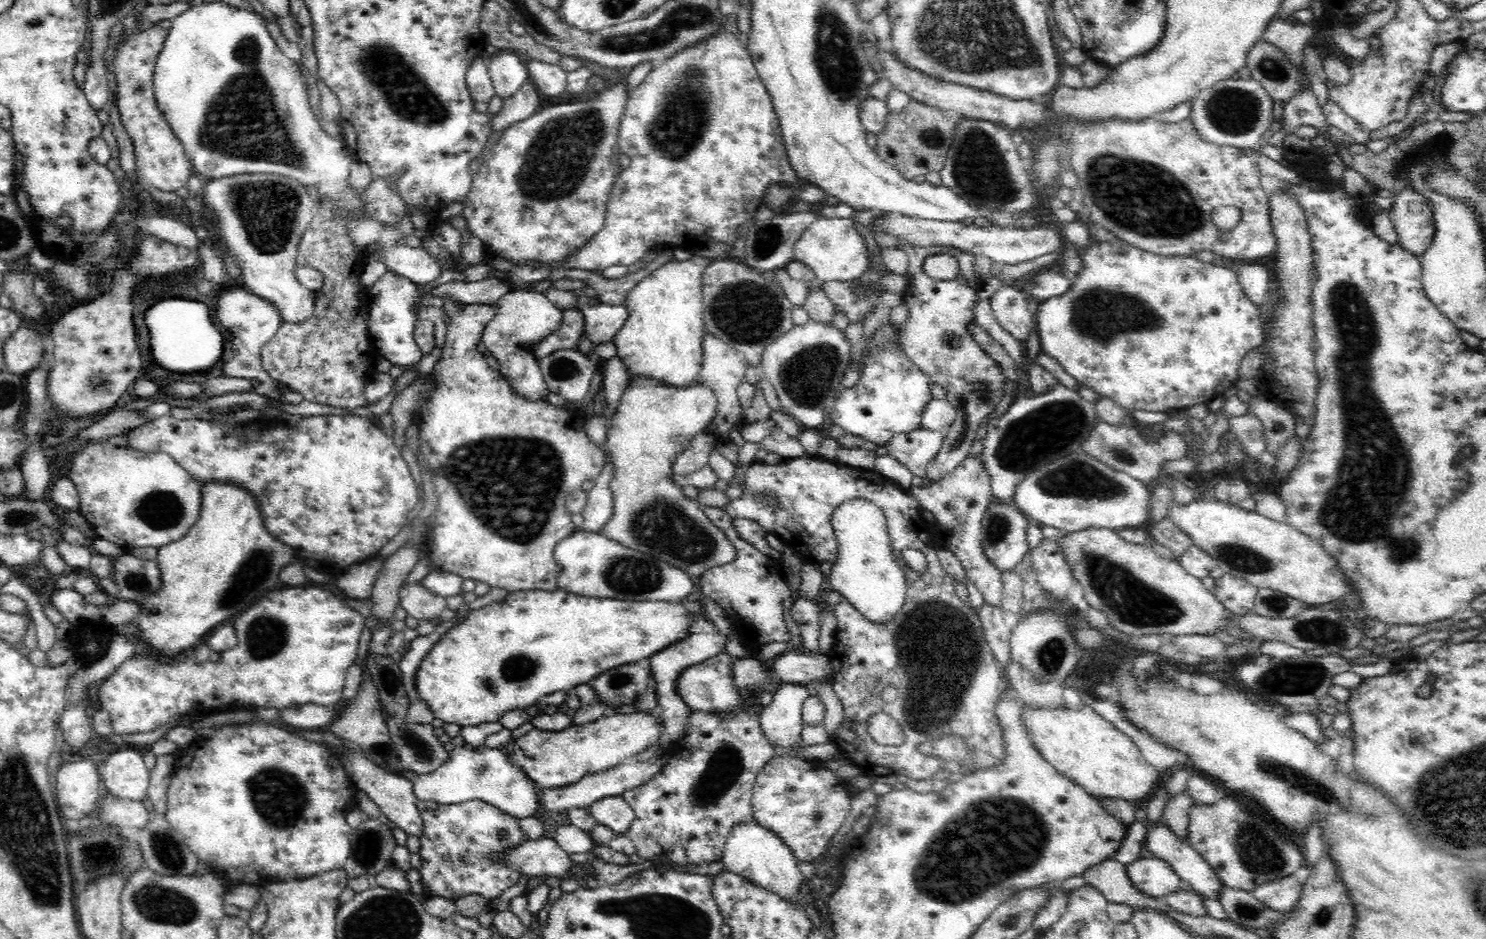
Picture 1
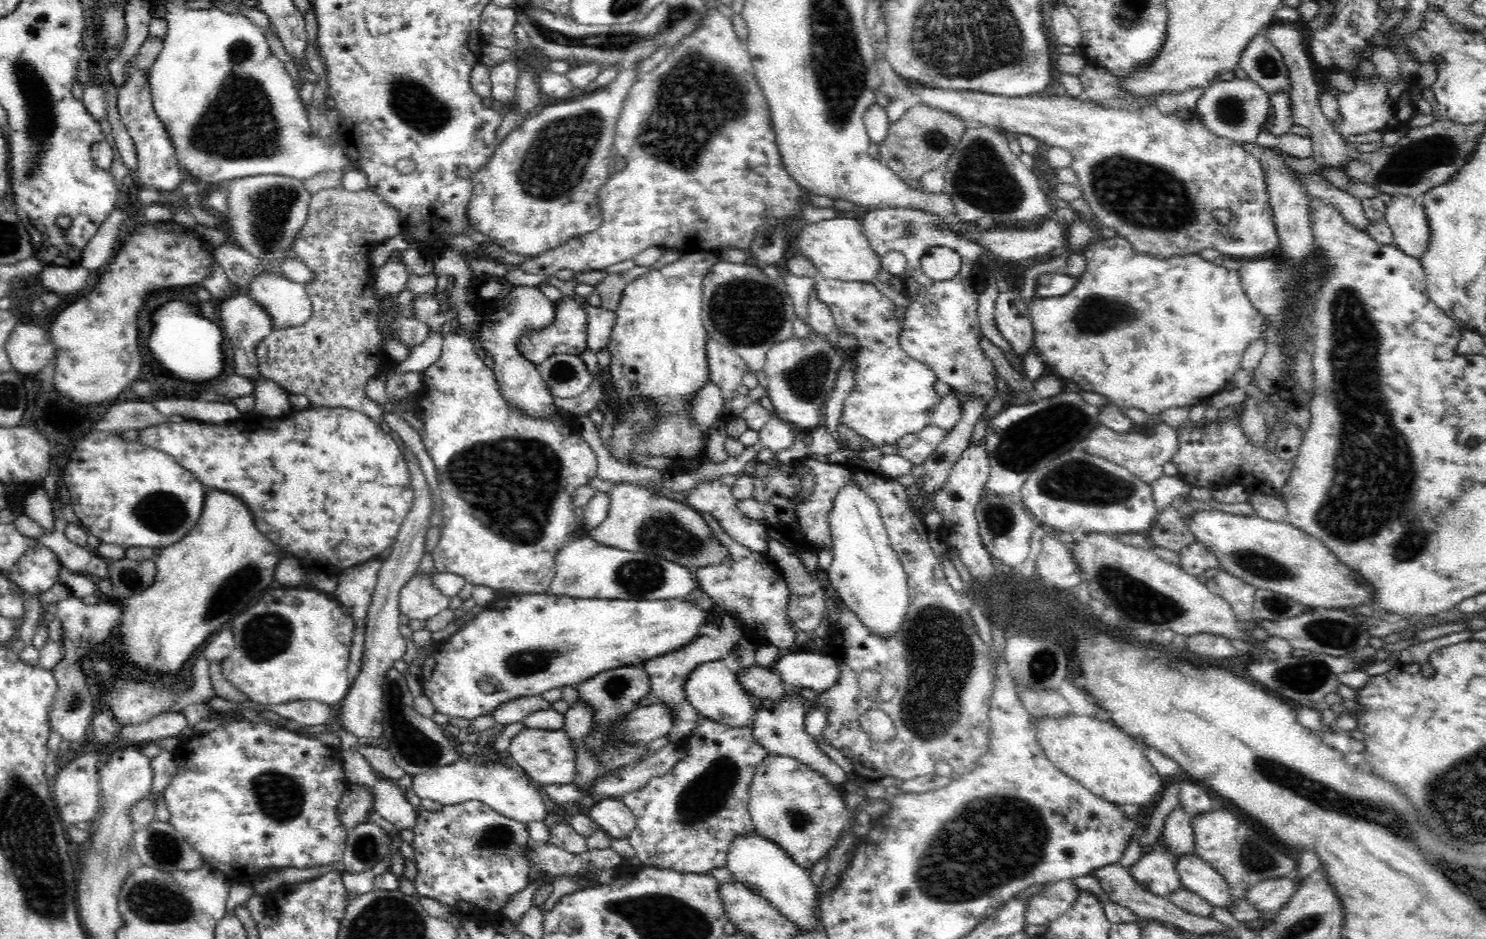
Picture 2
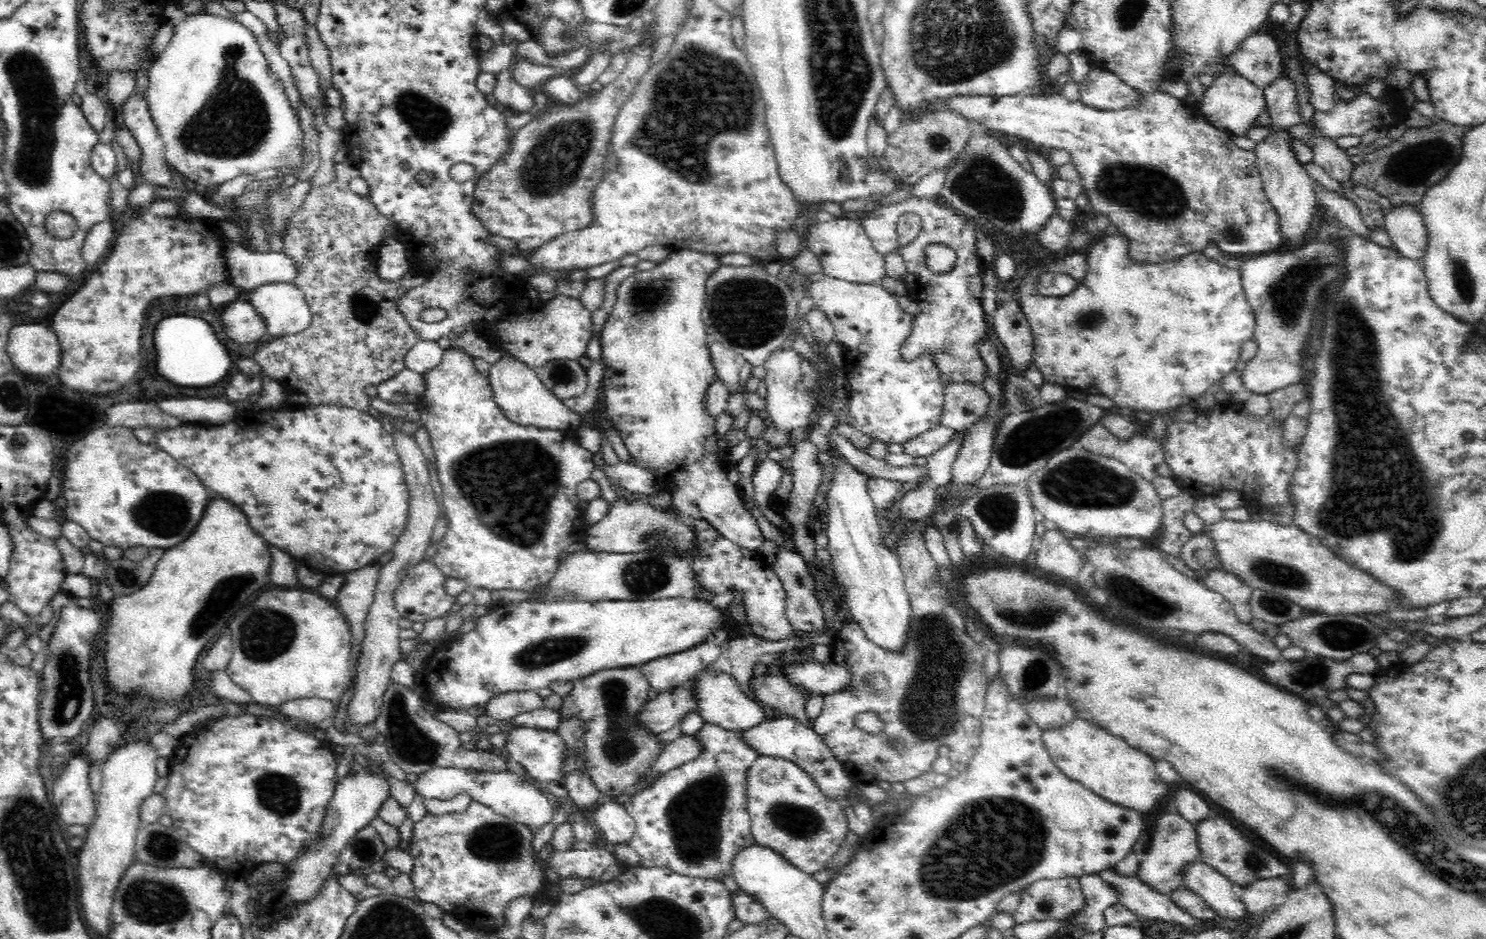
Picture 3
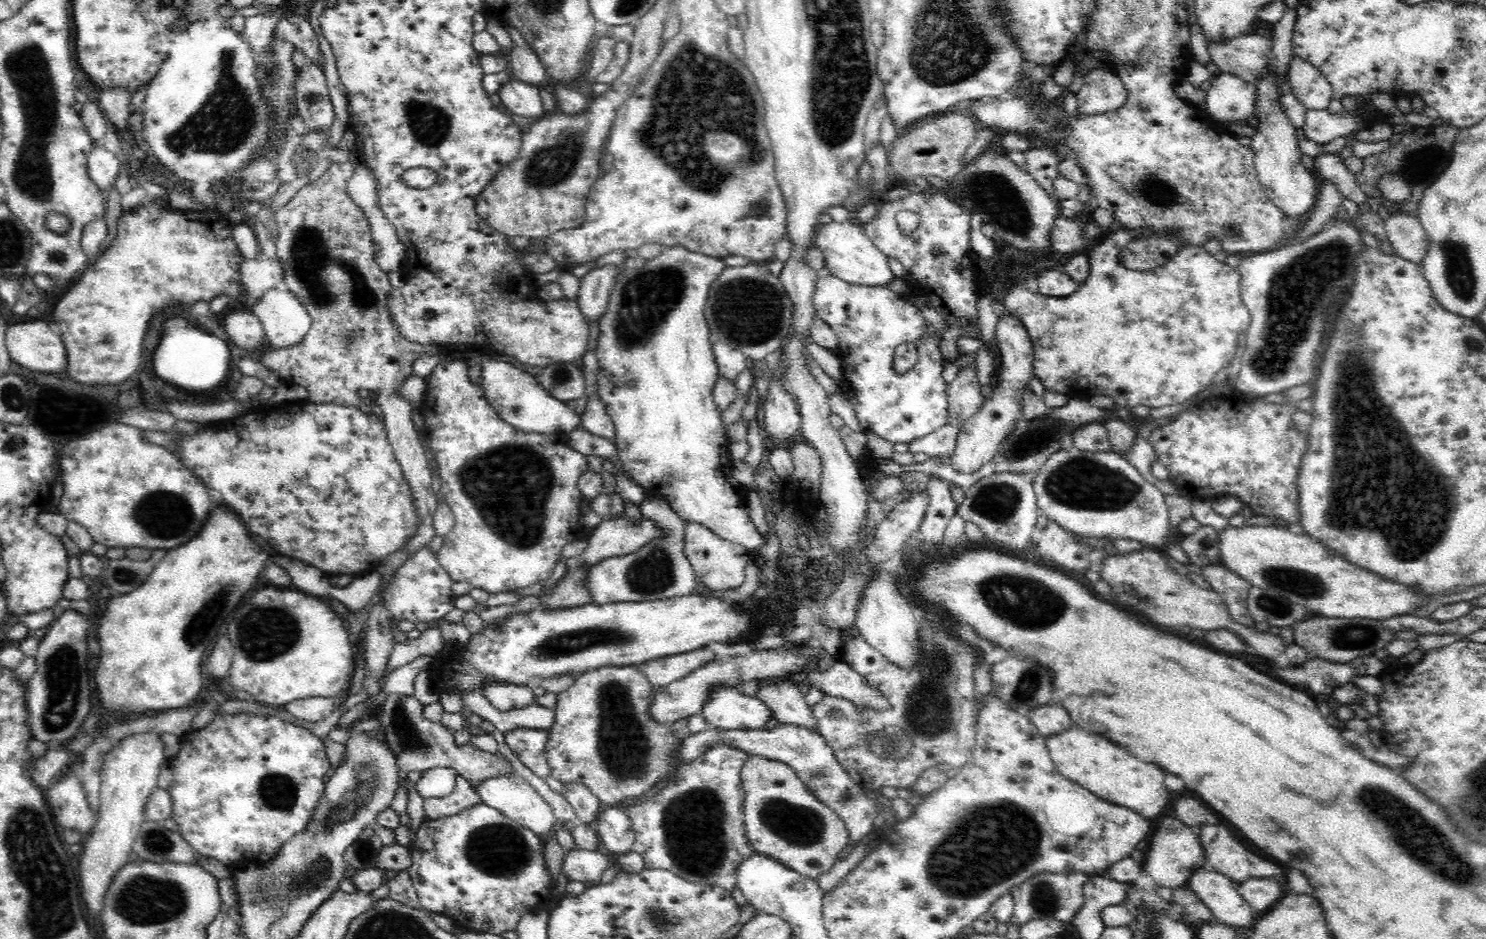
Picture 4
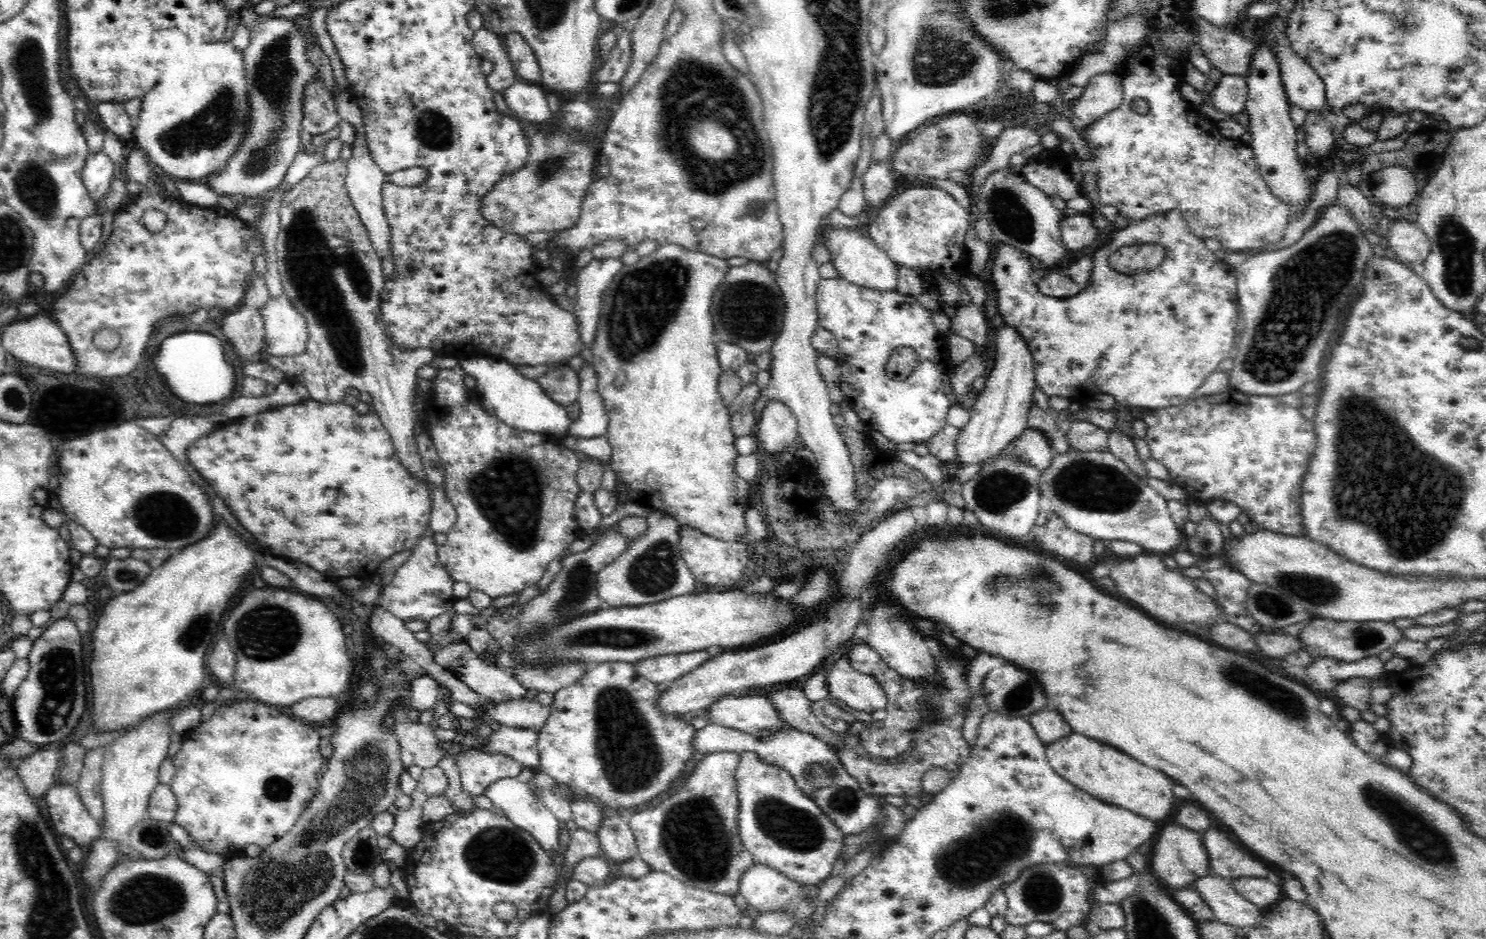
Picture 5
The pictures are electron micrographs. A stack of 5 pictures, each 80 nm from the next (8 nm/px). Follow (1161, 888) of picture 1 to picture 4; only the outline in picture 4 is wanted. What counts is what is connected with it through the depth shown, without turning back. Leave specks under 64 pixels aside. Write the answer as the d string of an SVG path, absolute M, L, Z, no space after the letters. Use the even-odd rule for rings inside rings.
M1165 816L1161 817L1156 832L1150 835L1148 846L1145 846L1145 859L1140 866L1148 872L1156 885L1163 890L1187 887L1187 882L1196 867L1205 866L1204 849L1197 829L1188 826L1180 819Z

